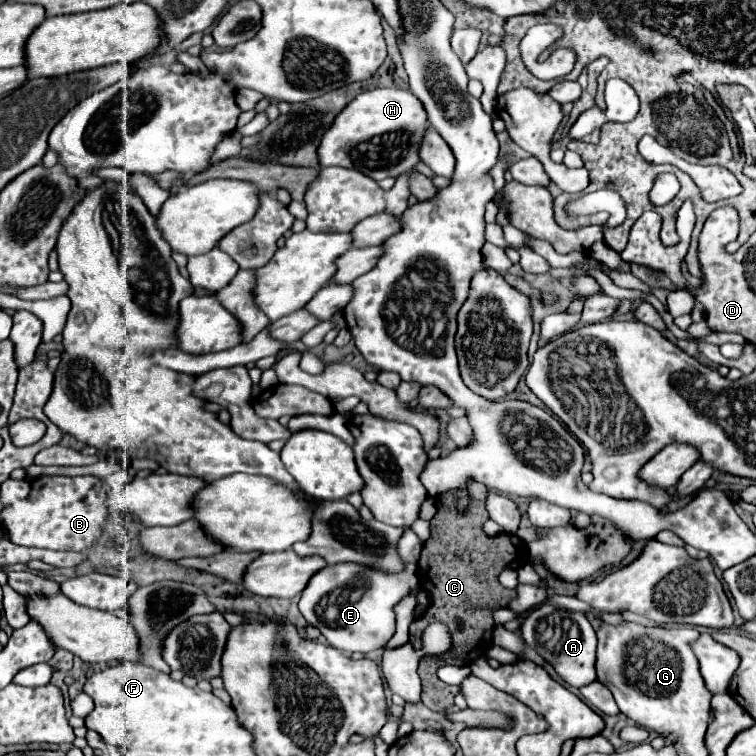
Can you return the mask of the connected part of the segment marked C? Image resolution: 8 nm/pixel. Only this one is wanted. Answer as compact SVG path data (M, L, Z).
M472 481L468 485L468 493L470 493L470 513L458 513L456 509L456 501L454 501L454 493L444 493L438 497L438 513L436 517L430 521L430 539L424 543L424 549L420 553L420 561L418 561L418 583L424 591L428 591L430 596L429 608L426 610L430 622L439 621L448 625L448 629L452 629L452 655L424 655L422 663L420 663L420 677L422 677L422 703L426 707L430 707L432 711L448 711L454 705L454 695L458 693L460 687L450 687L446 683L442 683L440 679L436 679L436 671L440 665L446 663L446 659L452 659L452 663L462 663L468 659L468 665L476 659L486 655L486 651L494 645L492 643L492 633L494 633L494 609L506 607L510 599L514 599L514 591L506 589L498 583L498 575L502 569L506 567L514 567L514 561L518 559L516 547L512 543L512 537L506 533L488 537L482 531L484 521L488 519L488 513L484 509L484 499L488 489L482 483Z

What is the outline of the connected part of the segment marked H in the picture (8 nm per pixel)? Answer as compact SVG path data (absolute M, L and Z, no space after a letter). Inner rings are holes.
M370 89L362 91L346 109L336 117L334 125L322 137L318 147L320 165L356 169L374 181L398 177L420 161L418 145L426 135L428 119L418 97L406 89Z

